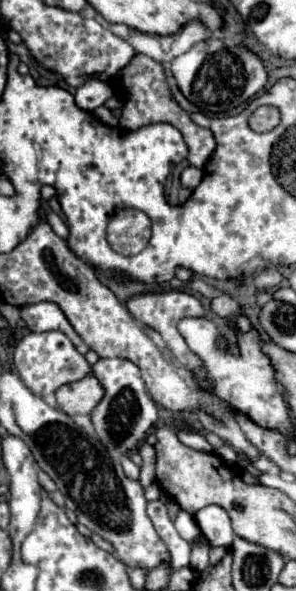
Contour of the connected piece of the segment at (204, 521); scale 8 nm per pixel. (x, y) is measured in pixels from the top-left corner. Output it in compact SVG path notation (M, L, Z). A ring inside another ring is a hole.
M208 505L204 509L200 509L196 515L196 521L198 521L198 527L200 531L204 533L206 541L212 545L212 547L230 547L232 541L234 541L234 531L232 531L232 525L230 525L230 517L228 513L218 507L218 505Z

